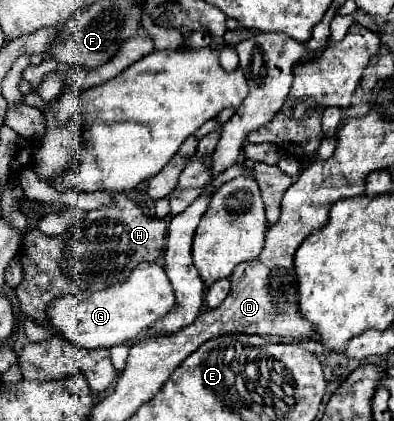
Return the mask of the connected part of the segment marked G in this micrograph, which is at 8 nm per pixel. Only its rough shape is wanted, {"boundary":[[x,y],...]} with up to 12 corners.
{"boundary":[[160,263],[48,305],[56,333],[110,349],[174,307]]}

